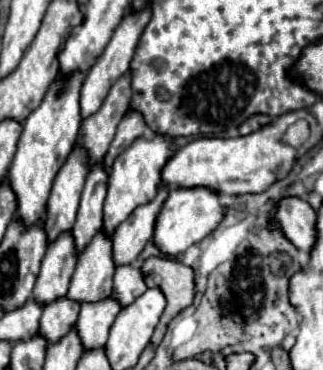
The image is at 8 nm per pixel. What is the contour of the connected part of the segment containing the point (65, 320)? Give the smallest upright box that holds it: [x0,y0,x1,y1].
[40,297,80,343]

